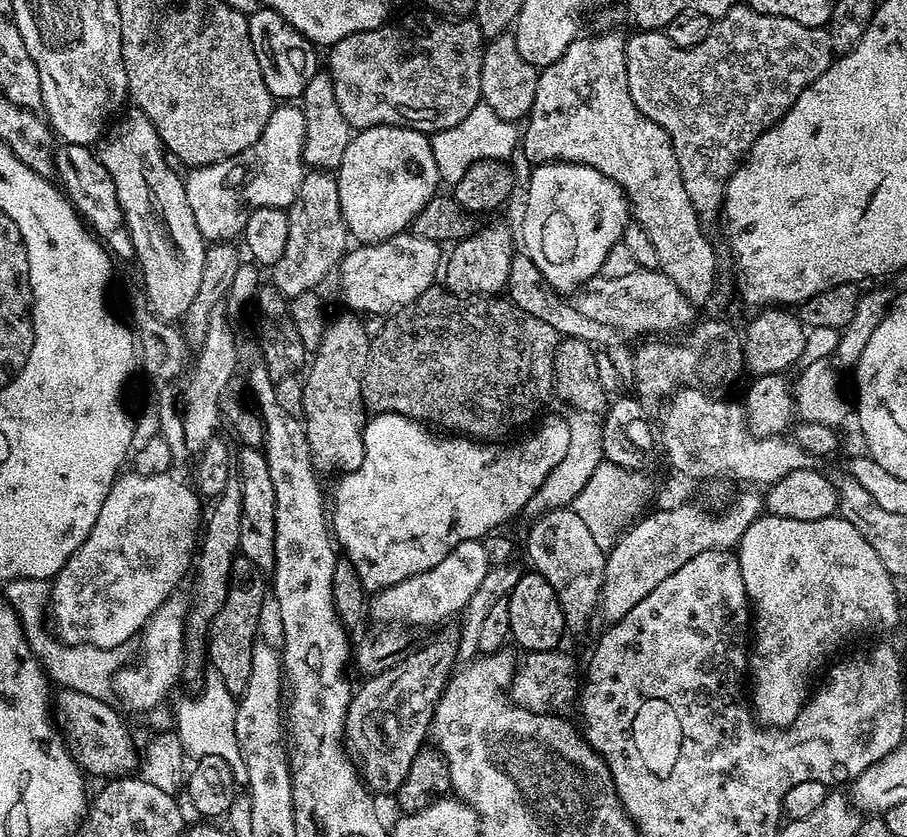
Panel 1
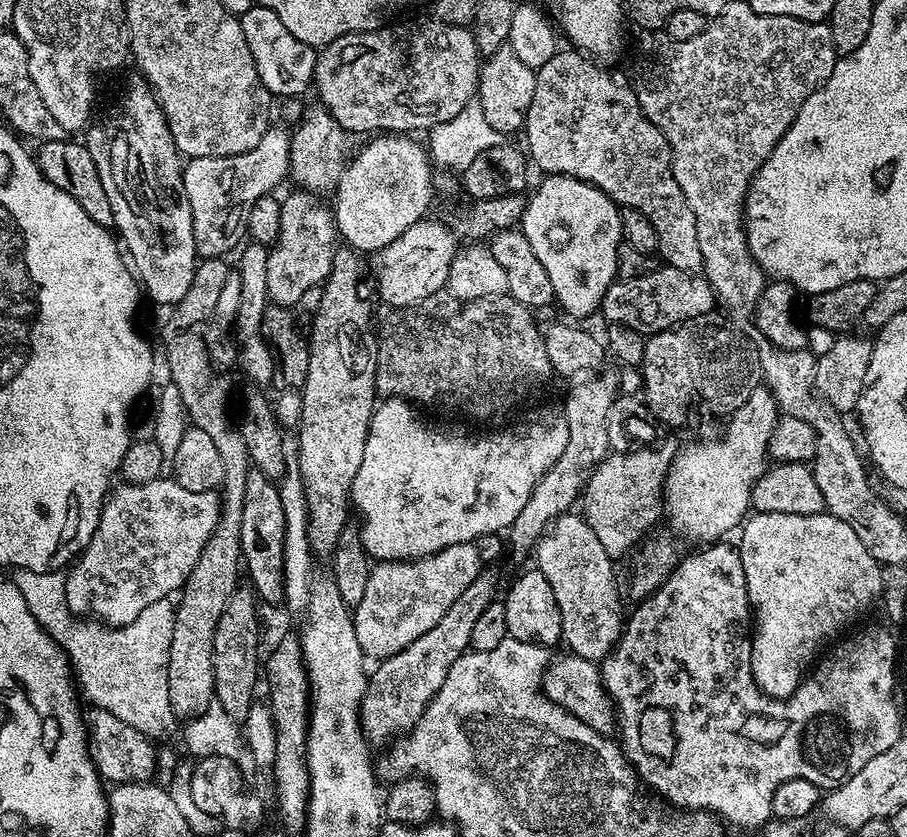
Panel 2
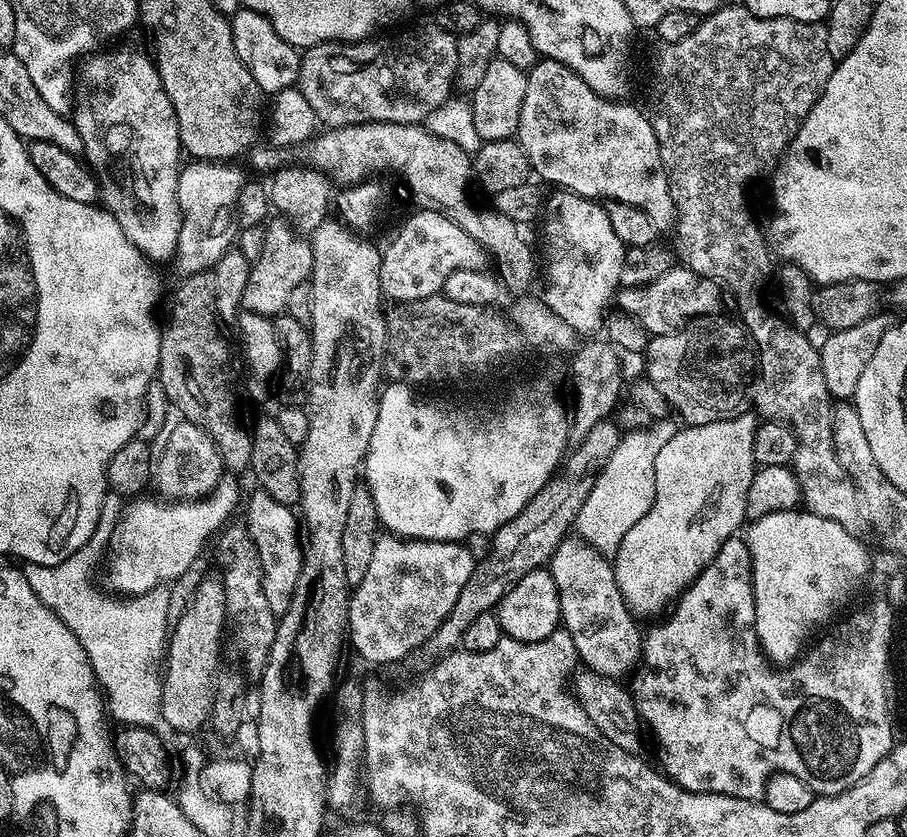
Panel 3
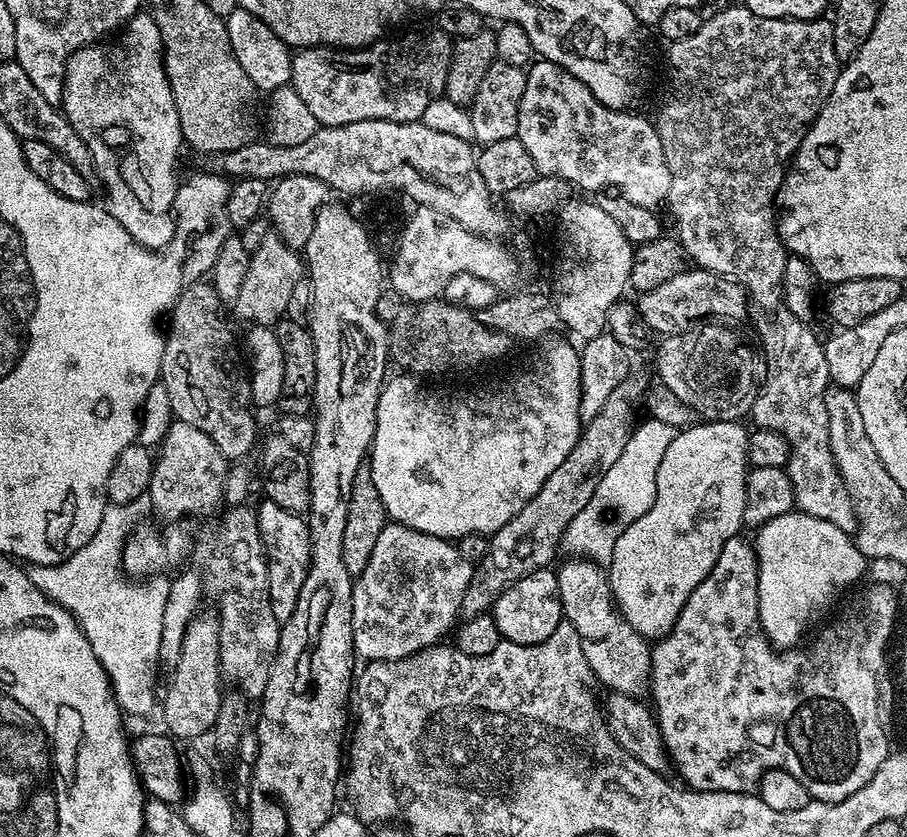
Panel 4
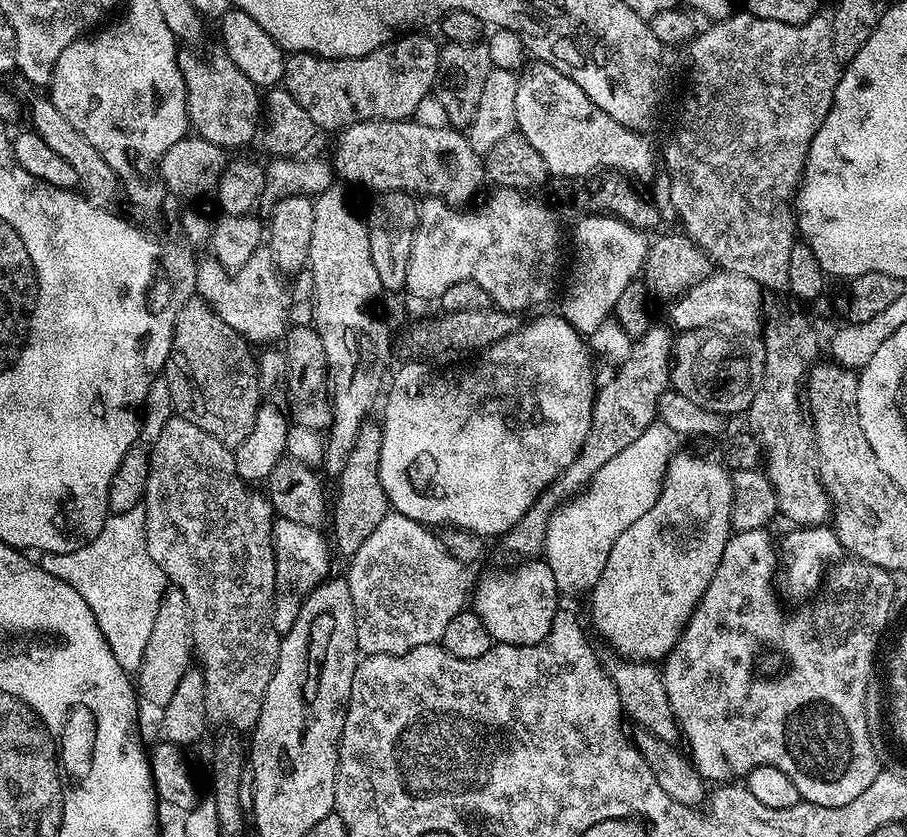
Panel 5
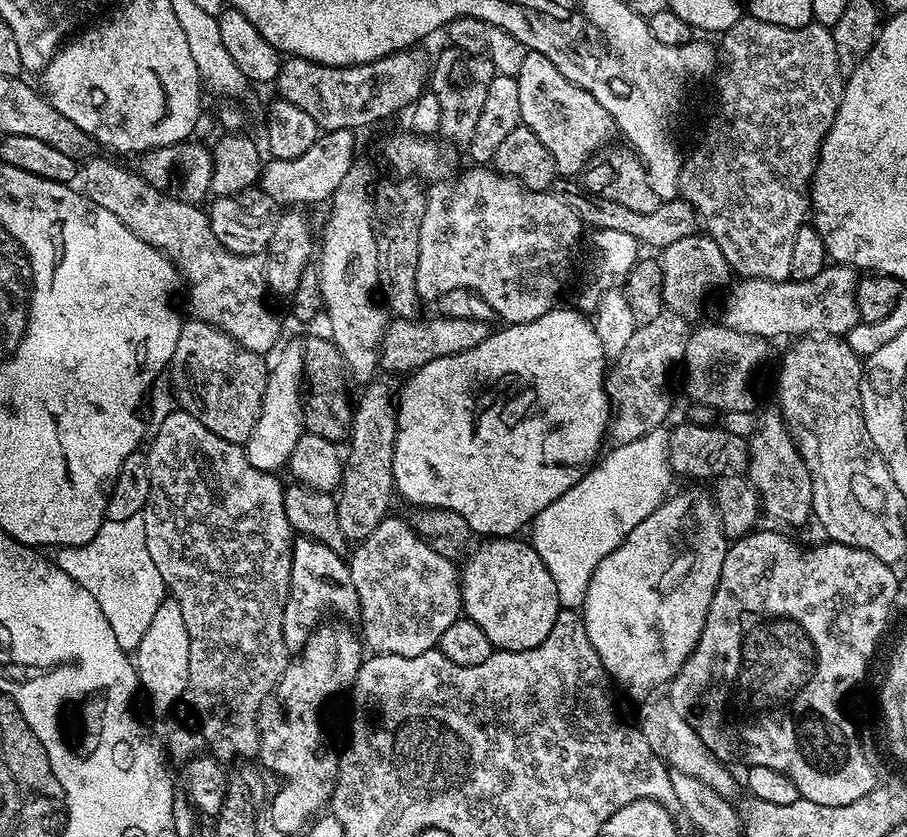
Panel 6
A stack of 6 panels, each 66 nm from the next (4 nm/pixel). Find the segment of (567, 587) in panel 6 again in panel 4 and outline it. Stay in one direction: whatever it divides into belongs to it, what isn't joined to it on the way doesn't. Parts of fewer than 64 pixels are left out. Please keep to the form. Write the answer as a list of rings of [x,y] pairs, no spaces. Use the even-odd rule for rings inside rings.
[[[651,418],[645,421],[645,424],[637,423],[633,427],[632,436],[626,442],[626,450],[622,450],[618,462],[614,462],[614,466],[602,474],[594,498],[590,498],[590,502],[564,531],[563,547],[568,547],[573,557],[594,560],[601,566],[607,565],[614,554],[614,542],[618,542],[622,530],[626,530],[626,526],[642,518],[642,514],[654,506],[658,462],[662,462],[662,454],[666,454],[666,446],[674,442],[678,429]]]

